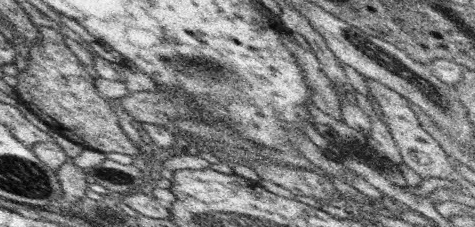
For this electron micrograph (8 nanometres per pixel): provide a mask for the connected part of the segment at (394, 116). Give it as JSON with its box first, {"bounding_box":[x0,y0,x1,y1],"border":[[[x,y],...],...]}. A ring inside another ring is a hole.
{"bounding_box":[364,76,452,179],"border":[[[365,76],[364,79],[368,86],[368,94],[380,106],[384,115],[384,123],[390,130],[390,135],[396,140],[396,145],[402,154],[402,161],[424,179],[446,177],[452,171],[452,164],[448,161],[448,154],[444,152],[440,143],[422,128],[418,116],[410,108],[410,101],[393,89],[386,87],[386,85],[382,85],[380,81]]]}

